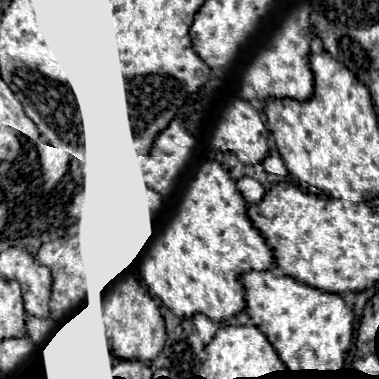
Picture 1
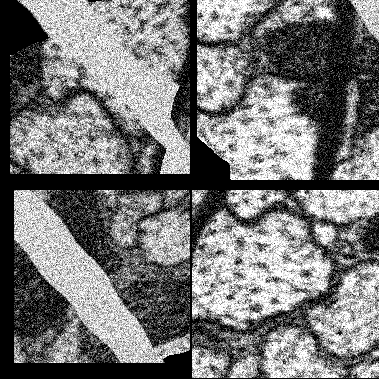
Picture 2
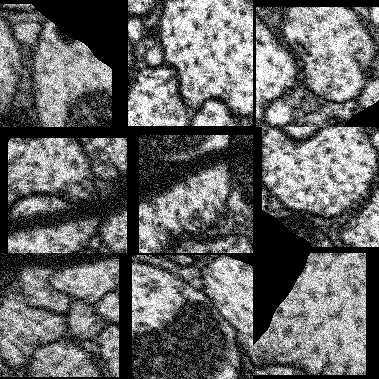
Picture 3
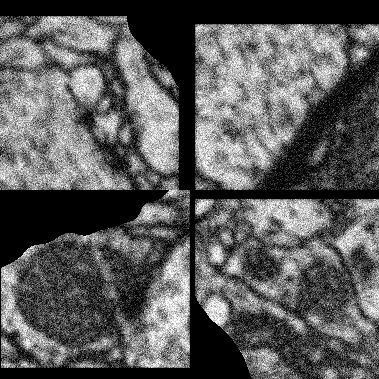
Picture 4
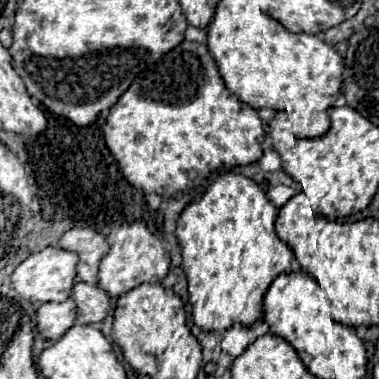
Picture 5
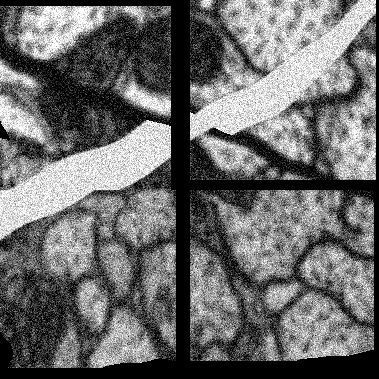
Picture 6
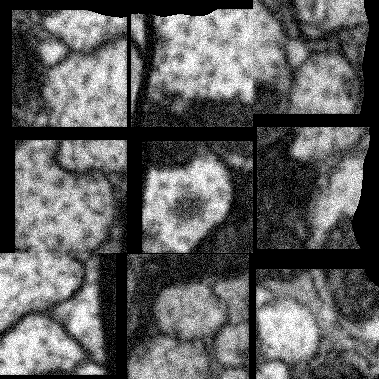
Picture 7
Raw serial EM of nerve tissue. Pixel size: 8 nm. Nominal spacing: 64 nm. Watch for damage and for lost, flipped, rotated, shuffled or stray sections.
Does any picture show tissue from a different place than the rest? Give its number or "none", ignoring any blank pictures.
4

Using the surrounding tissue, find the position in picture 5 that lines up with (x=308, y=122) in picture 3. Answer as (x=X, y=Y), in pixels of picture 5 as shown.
(x=226, y=372)

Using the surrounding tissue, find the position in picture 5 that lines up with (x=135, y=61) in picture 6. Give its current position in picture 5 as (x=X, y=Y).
(x=140, y=79)

